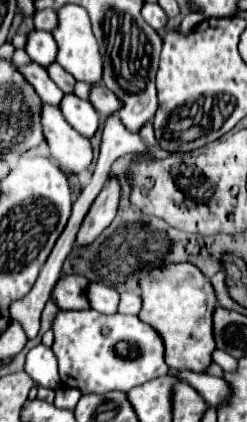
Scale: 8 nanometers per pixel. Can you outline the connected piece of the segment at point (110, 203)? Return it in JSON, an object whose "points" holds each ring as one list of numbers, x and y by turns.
{"points":[[117,177,109,179,109,185,97,195,93,201,89,213,83,219,83,225,77,233,77,243,85,245,91,243,115,217,119,209,119,199,121,199,121,185]]}

